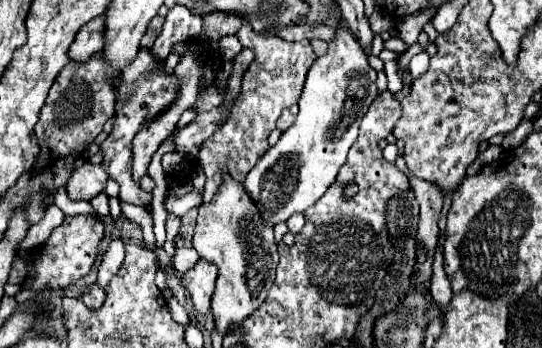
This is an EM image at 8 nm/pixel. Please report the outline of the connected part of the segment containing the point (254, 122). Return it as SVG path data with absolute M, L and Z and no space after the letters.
M244 23L238 33L238 41L254 51L254 61L248 67L244 81L242 81L242 93L234 103L234 111L230 111L230 119L202 143L200 149L200 163L206 173L206 191L204 201L210 201L214 193L218 191L222 183L222 173L228 171L234 175L234 179L244 181L248 171L254 167L260 155L266 153L268 135L276 129L276 121L284 107L296 105L306 81L306 73L310 65L316 61L316 55L310 47L308 39L302 39L298 43L284 41L274 35L258 35L254 29L250 29L250 23Z

